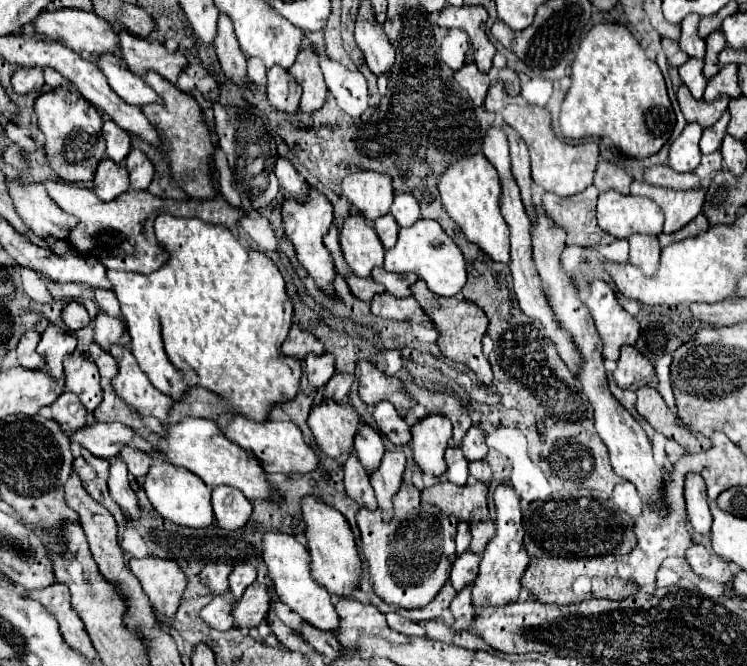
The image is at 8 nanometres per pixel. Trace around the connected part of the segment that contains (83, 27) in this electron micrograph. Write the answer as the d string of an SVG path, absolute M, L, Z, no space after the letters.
M54 10L54 12L44 12L42 16L36 18L36 30L38 34L44 34L68 48L72 48L78 54L90 54L90 58L102 56L102 54L118 54L118 34L114 28L102 20L94 12L84 12L84 10Z

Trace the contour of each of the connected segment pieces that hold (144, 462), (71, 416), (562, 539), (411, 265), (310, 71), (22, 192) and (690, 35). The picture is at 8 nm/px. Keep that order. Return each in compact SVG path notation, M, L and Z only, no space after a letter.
M126 446L122 452L120 452L120 458L126 462L128 466L128 472L132 476L136 476L136 480L142 480L146 474L148 474L148 468L152 464L152 456L142 452L142 450L134 450L130 446Z
M64 392L50 408L54 412L54 420L60 424L66 424L70 432L76 432L88 426L90 412L84 408L80 398L72 392Z
M596 492L594 498L590 498L590 506L584 506L578 518L570 514L570 506L566 506L566 498L562 496L532 502L524 516L524 532L530 564L522 576L522 586L532 590L538 602L568 606L592 598L624 600L640 592L640 586L624 582L616 574L618 562L622 562L638 542L634 536L634 518L620 512L610 500L600 500Z
M418 220L410 228L400 228L398 242L384 256L384 268L390 272L414 272L438 296L456 296L466 284L466 262L454 240L442 230L436 220Z
M314 46L300 50L296 62L288 68L288 72L298 80L298 84L304 90L300 98L300 110L308 114L320 110L326 100L326 84Z
M18 182L6 184L20 218L36 236L68 240L70 230L78 224L78 218L66 214L64 210L58 210L60 206L56 206L50 200L42 184L18 184Z
M688 14L682 20L682 36L680 36L680 48L692 56L692 58L704 58L706 54L706 42L698 36L698 14Z

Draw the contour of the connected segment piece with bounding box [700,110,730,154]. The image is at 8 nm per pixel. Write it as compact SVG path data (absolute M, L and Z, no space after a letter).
M726 110L722 114L722 118L714 124L714 126L708 126L704 128L704 134L702 134L702 140L700 140L700 150L702 154L712 154L720 148L722 144L722 138L726 136L726 126L730 122L730 112Z

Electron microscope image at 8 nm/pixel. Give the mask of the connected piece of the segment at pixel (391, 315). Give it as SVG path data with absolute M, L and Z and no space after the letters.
M376 294L372 300L372 312L388 320L410 320L416 314L424 314L420 304L410 298L394 298L392 294Z

